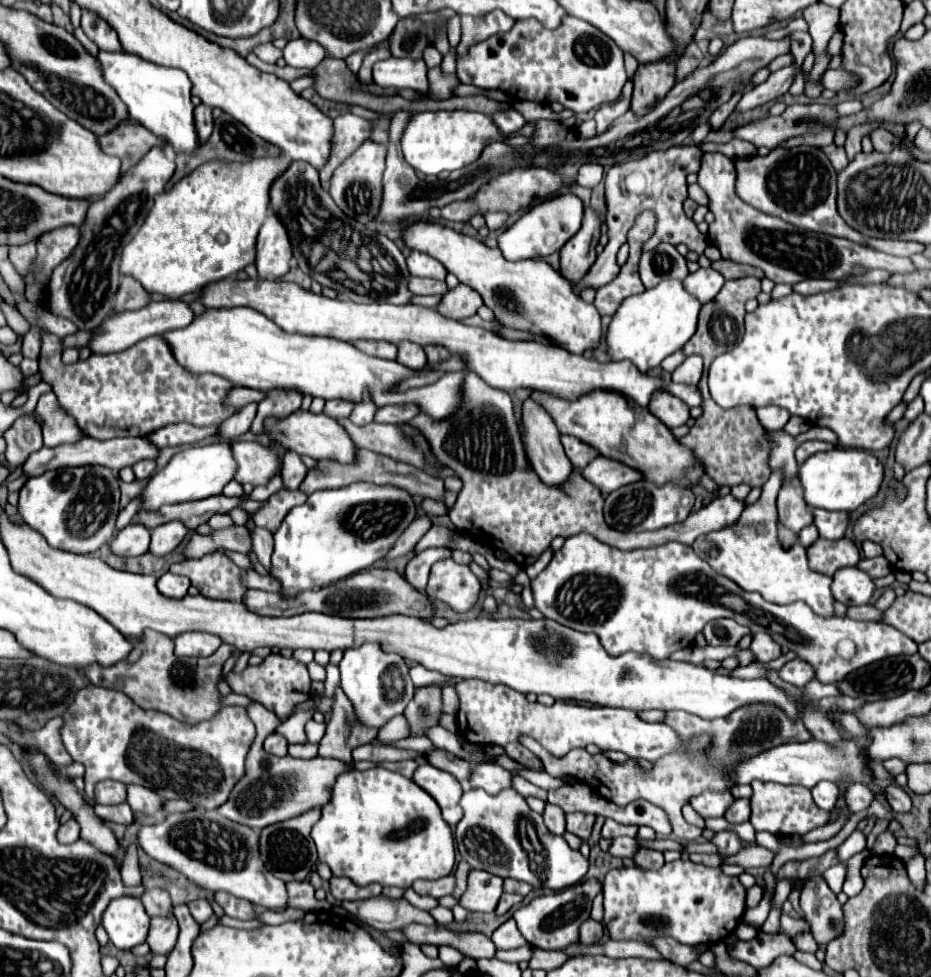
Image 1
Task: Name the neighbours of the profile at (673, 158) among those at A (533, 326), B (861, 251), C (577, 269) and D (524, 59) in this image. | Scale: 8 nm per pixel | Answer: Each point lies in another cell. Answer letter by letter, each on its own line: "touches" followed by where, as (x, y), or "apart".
A: touches (575, 291)
B: touches (700, 162)
C: touches (588, 270)
D: apart

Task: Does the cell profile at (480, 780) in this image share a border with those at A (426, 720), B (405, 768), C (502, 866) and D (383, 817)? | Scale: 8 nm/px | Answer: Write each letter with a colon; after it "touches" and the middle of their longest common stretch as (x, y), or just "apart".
A: apart
B: apart
C: touches (487, 791)
D: apart

